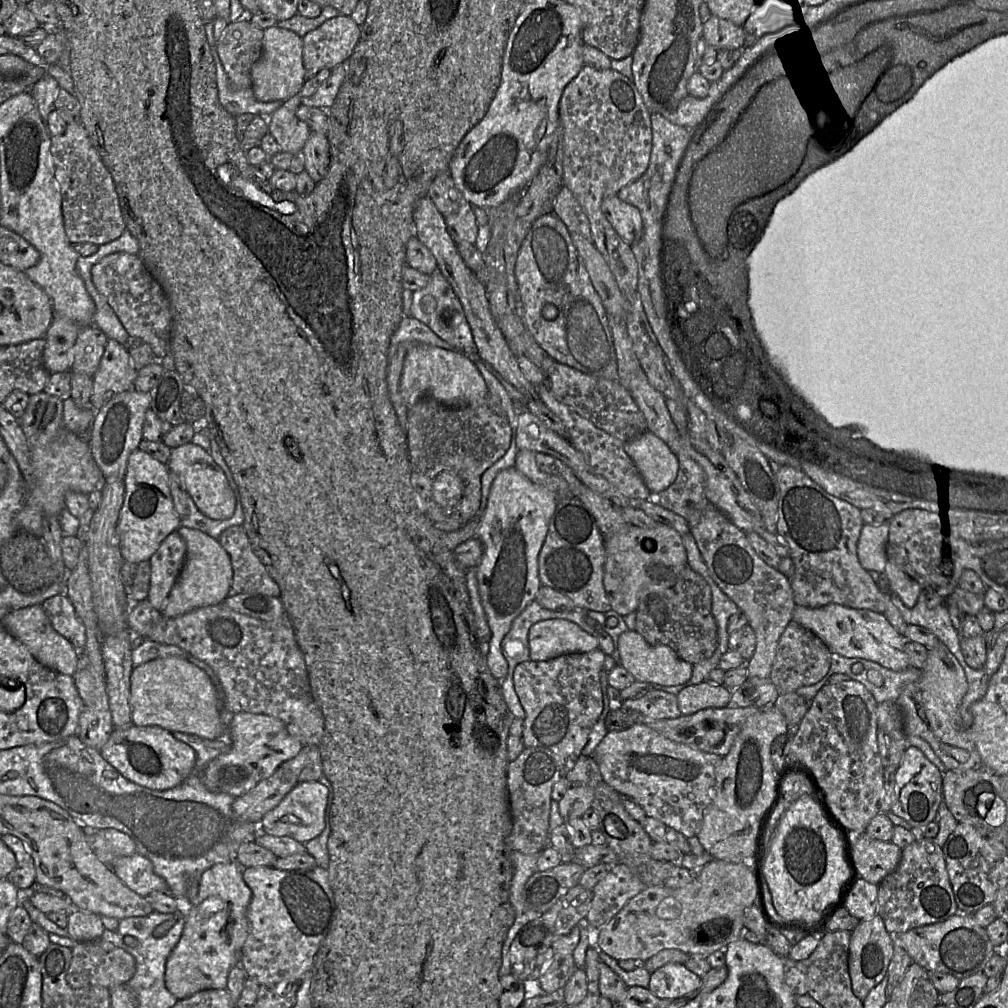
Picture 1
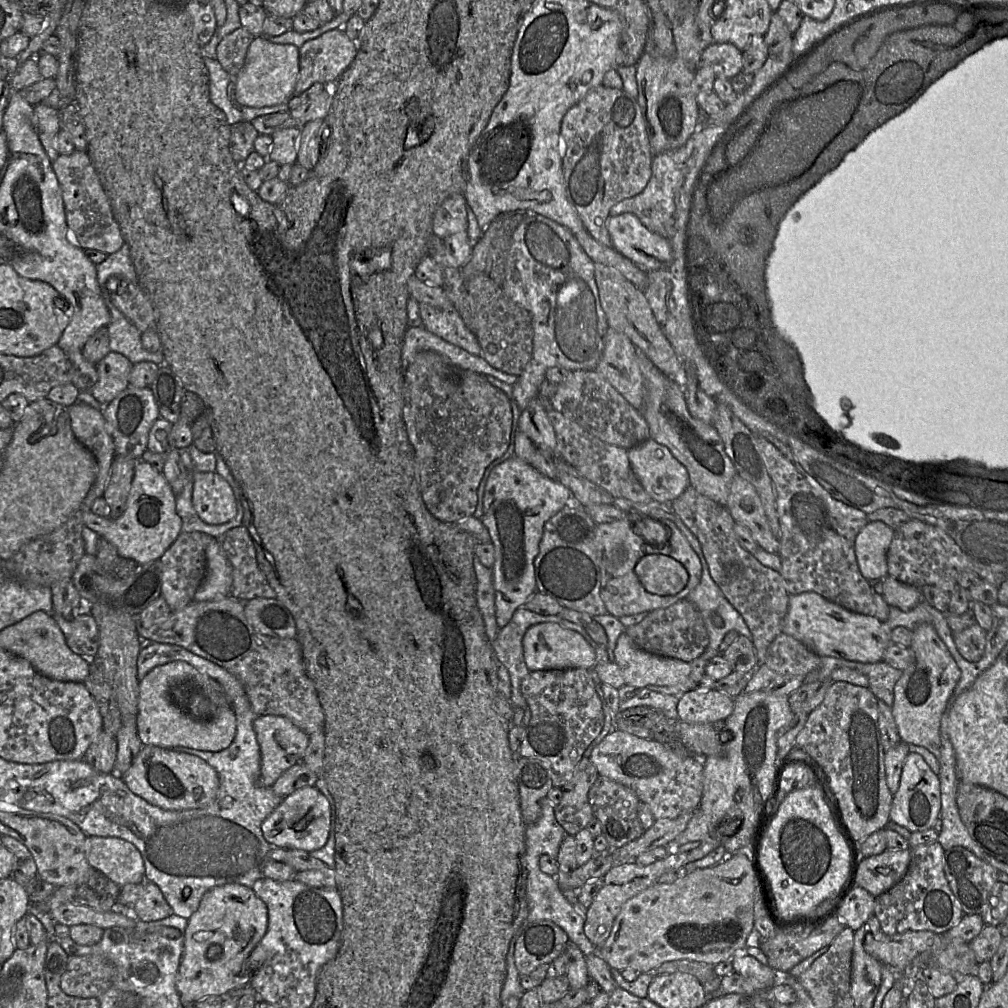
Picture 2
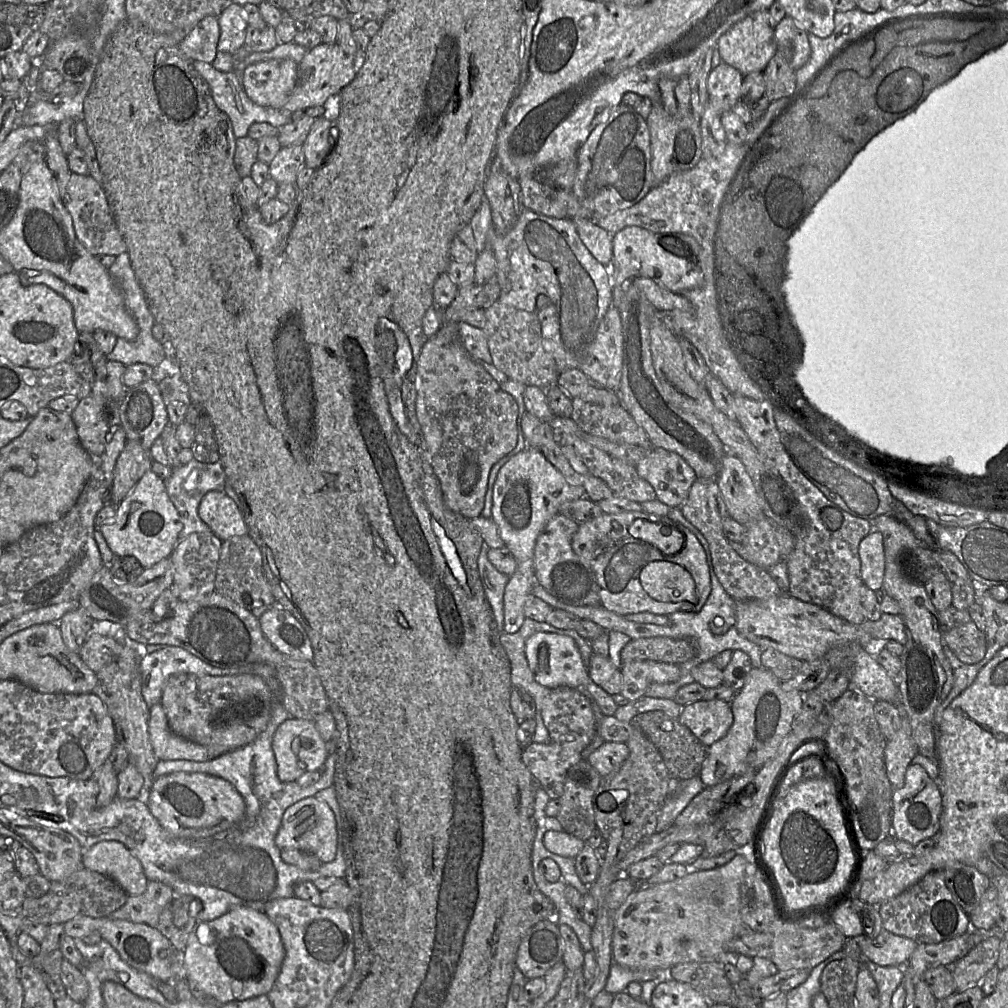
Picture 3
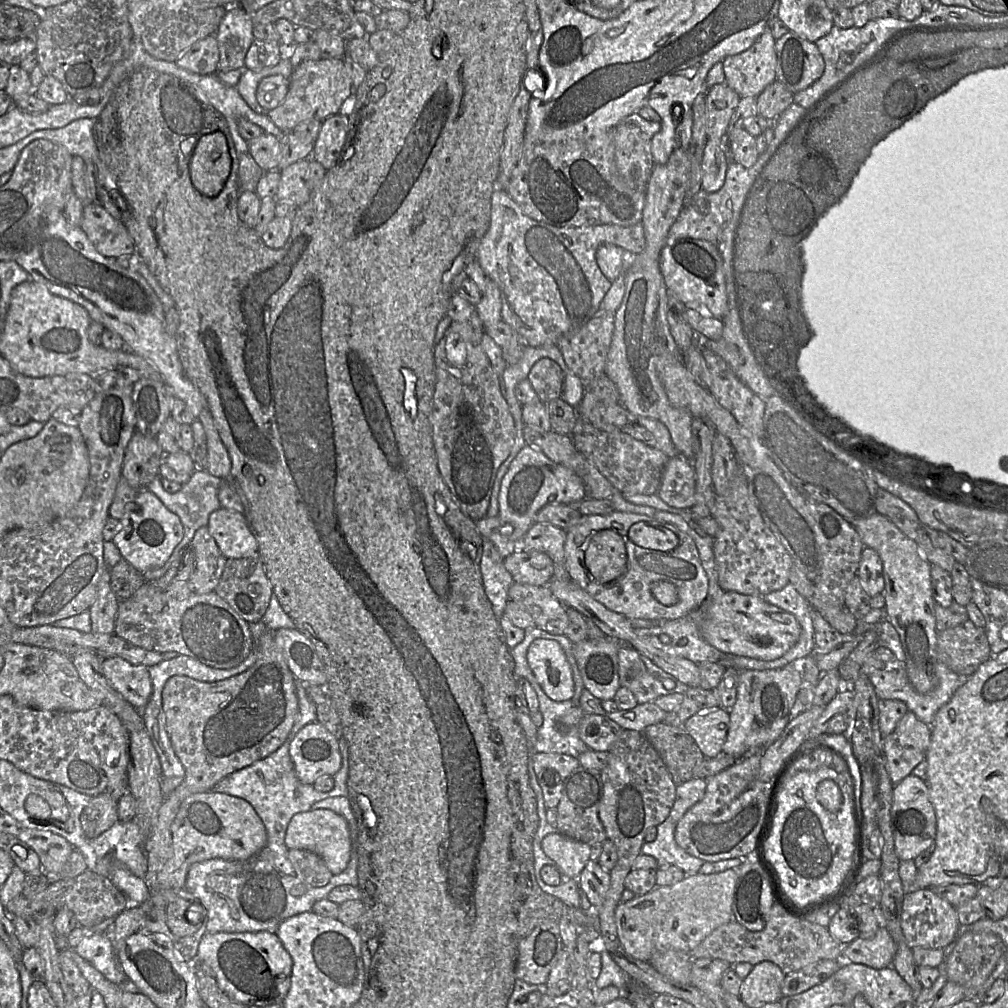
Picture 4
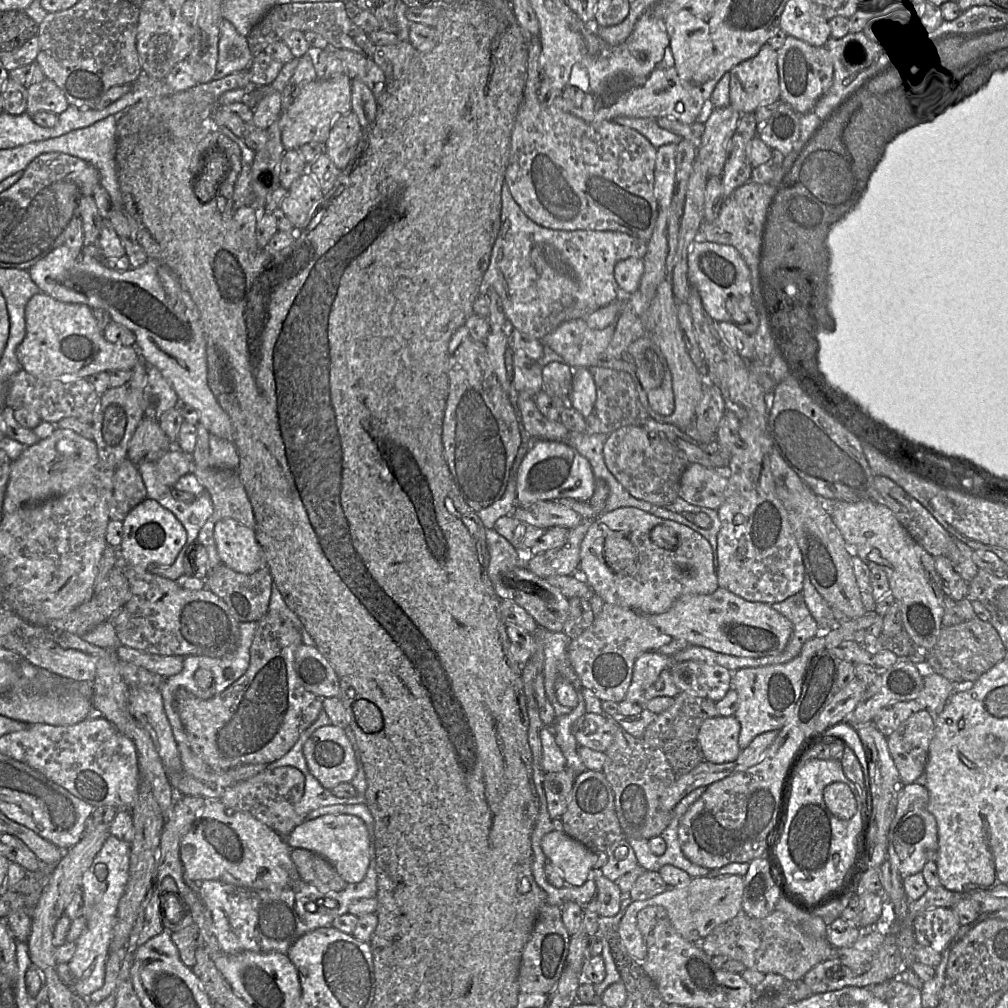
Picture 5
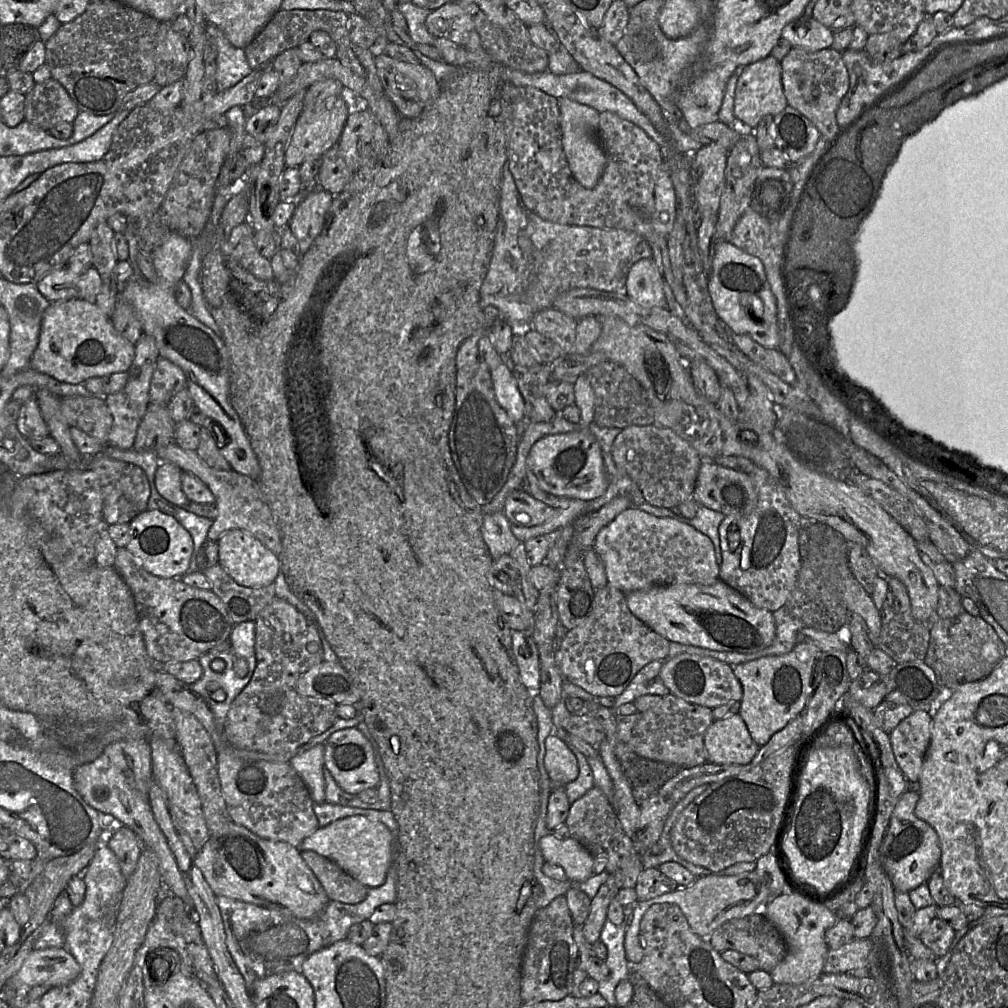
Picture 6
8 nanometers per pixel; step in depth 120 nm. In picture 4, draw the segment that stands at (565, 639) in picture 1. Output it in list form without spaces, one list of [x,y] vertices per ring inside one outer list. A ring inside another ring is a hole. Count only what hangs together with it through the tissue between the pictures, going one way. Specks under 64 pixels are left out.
[[[538,638],[528,648],[531,667],[545,693],[554,701],[569,701],[574,696],[571,667],[561,646],[553,640]]]

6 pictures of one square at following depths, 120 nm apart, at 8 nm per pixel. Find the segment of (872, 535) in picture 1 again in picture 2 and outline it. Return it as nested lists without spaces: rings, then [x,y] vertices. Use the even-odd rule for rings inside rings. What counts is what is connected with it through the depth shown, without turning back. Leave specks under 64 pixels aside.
[[[881,521],[868,522],[857,534],[855,553],[859,569],[868,581],[888,575],[887,552],[894,530]]]

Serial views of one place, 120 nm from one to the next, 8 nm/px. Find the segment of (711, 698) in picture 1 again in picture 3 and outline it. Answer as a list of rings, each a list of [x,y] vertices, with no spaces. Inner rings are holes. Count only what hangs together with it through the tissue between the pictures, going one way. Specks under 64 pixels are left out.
[[[699,700],[683,706],[679,722],[706,747],[723,738],[733,725],[731,703],[723,700]]]

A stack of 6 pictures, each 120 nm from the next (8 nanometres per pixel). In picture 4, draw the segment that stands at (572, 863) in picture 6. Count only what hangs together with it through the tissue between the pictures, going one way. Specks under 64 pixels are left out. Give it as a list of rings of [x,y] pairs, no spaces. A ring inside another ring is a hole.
[[[558,831],[544,837],[542,849],[557,864],[564,880],[578,881],[580,873],[591,860],[589,844],[569,838]]]

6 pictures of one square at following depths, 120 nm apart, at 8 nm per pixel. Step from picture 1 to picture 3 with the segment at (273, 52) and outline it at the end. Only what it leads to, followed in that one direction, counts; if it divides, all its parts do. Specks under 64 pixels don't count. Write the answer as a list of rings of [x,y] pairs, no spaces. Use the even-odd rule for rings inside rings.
[[[290,59],[257,62],[245,68],[241,85],[253,103],[281,109],[296,86],[297,68]]]

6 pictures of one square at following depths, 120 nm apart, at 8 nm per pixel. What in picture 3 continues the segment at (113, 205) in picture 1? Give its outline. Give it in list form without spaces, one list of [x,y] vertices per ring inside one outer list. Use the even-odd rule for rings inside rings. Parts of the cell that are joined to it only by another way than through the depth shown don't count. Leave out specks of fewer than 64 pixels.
[[[71,173],[64,203],[72,217],[76,237],[91,254],[118,256],[127,252],[126,243],[119,232],[104,189],[91,175]]]

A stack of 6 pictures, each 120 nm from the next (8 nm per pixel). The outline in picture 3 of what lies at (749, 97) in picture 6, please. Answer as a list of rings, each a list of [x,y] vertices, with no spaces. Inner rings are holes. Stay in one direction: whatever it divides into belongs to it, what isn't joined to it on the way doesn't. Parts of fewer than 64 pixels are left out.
[[[760,10],[749,14],[718,39],[717,48],[722,61],[737,69],[743,76],[752,72],[763,72],[777,52],[775,26],[769,10]]]

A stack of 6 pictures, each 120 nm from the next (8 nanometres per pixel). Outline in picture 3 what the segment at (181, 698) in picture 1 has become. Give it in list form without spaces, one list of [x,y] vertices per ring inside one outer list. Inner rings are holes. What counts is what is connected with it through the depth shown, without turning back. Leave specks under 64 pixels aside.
[[[162,703],[149,708],[148,730],[154,754],[159,760],[185,759],[200,762],[212,758],[203,745],[171,730]]]

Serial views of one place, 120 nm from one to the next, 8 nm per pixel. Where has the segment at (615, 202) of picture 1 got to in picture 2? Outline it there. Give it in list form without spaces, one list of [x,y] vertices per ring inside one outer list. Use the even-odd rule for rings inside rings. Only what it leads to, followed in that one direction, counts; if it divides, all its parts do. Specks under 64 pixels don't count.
[[[609,215],[606,224],[613,248],[643,272],[664,269],[673,262],[669,242],[648,230],[635,215]]]

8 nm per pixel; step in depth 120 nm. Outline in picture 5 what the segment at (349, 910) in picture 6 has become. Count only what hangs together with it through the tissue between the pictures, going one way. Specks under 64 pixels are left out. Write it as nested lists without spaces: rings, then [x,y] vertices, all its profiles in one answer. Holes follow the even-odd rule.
[[[371,839],[371,862],[364,879],[361,882],[349,883],[339,892],[322,893],[301,878],[287,888],[268,890],[248,889],[218,880],[191,884],[211,912],[214,933],[223,952],[234,954],[255,951],[287,954],[289,948],[303,935],[317,928],[332,926],[336,917],[349,913],[349,907],[354,901],[376,898],[377,870],[373,839]]]

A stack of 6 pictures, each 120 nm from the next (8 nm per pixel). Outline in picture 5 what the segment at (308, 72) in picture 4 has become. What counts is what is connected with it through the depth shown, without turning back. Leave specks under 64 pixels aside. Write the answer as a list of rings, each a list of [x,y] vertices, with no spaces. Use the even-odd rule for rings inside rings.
[[[345,73],[328,80],[315,79],[305,84],[291,105],[282,111],[278,118],[285,150],[298,150],[310,142],[324,145],[335,121],[350,111],[351,79]]]

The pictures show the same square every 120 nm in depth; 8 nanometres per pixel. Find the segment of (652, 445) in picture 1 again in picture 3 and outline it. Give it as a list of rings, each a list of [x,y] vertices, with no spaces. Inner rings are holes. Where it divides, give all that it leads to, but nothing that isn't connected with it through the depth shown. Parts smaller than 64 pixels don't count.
[[[654,447],[635,469],[655,491],[656,499],[671,508],[680,508],[697,476],[677,453]]]

